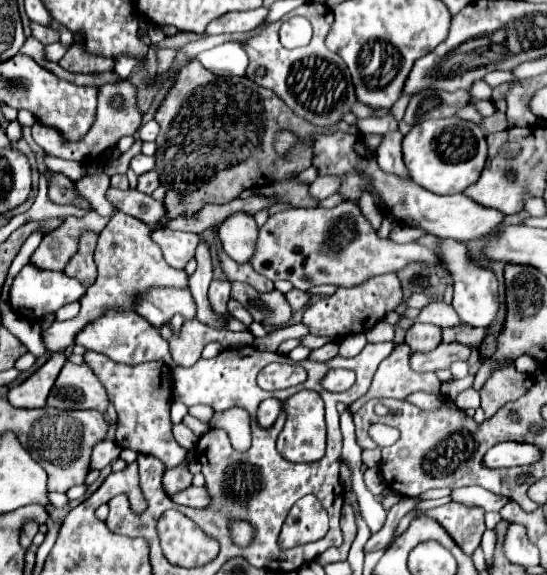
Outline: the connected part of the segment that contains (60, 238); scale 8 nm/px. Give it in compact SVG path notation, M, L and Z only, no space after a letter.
M86 213L84 217L66 217L62 227L44 235L42 243L32 253L30 261L34 265L38 265L40 269L62 271L66 267L66 263L70 261L70 257L76 255L78 239L82 237L84 227L86 227L86 231L100 233L104 223L108 223L108 219L104 219L100 215L92 215L92 213Z

